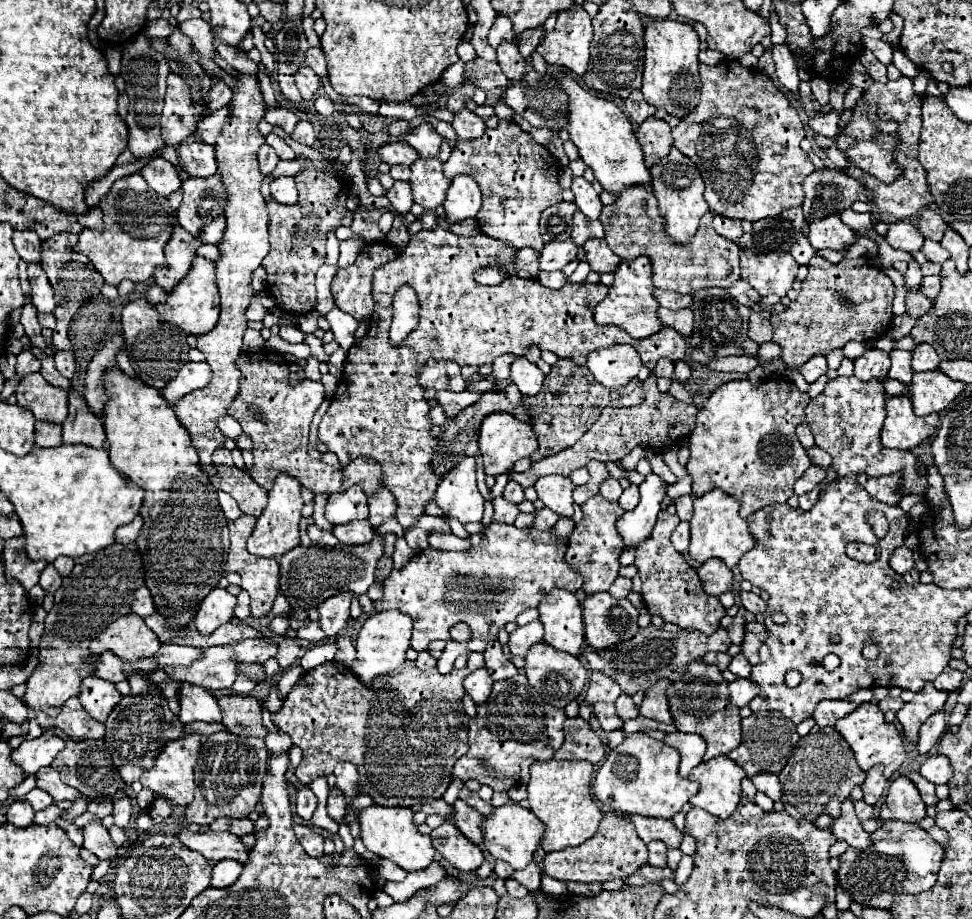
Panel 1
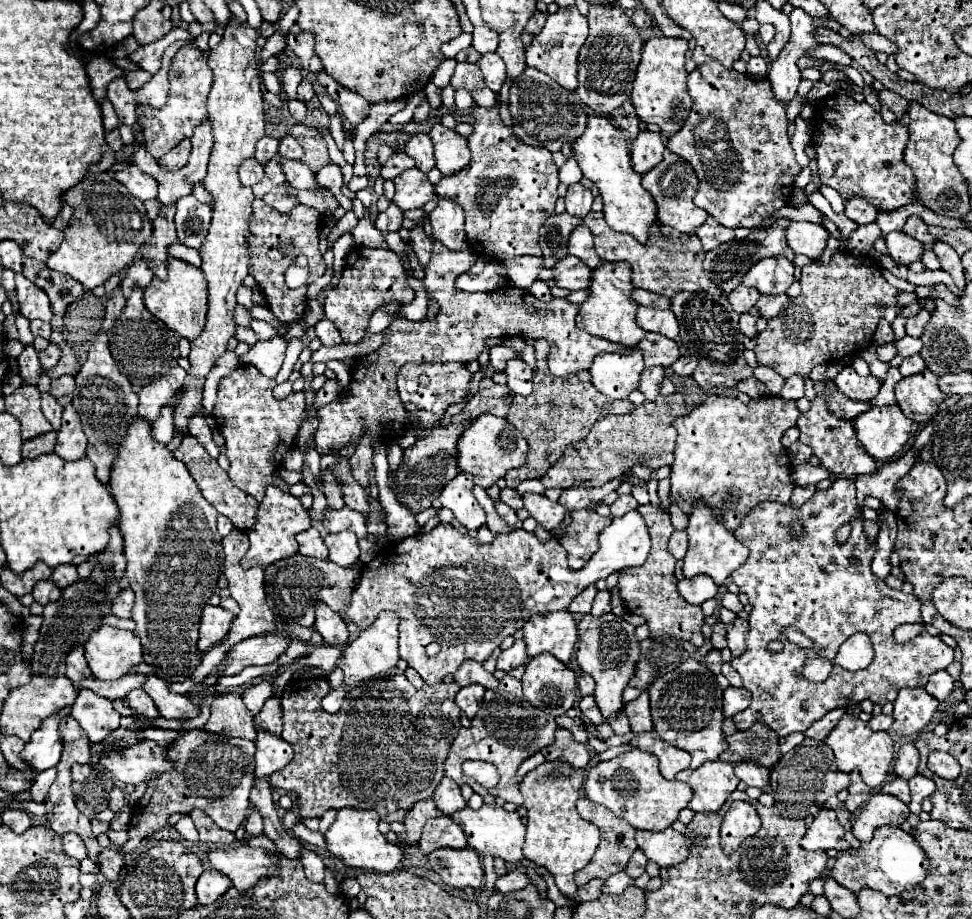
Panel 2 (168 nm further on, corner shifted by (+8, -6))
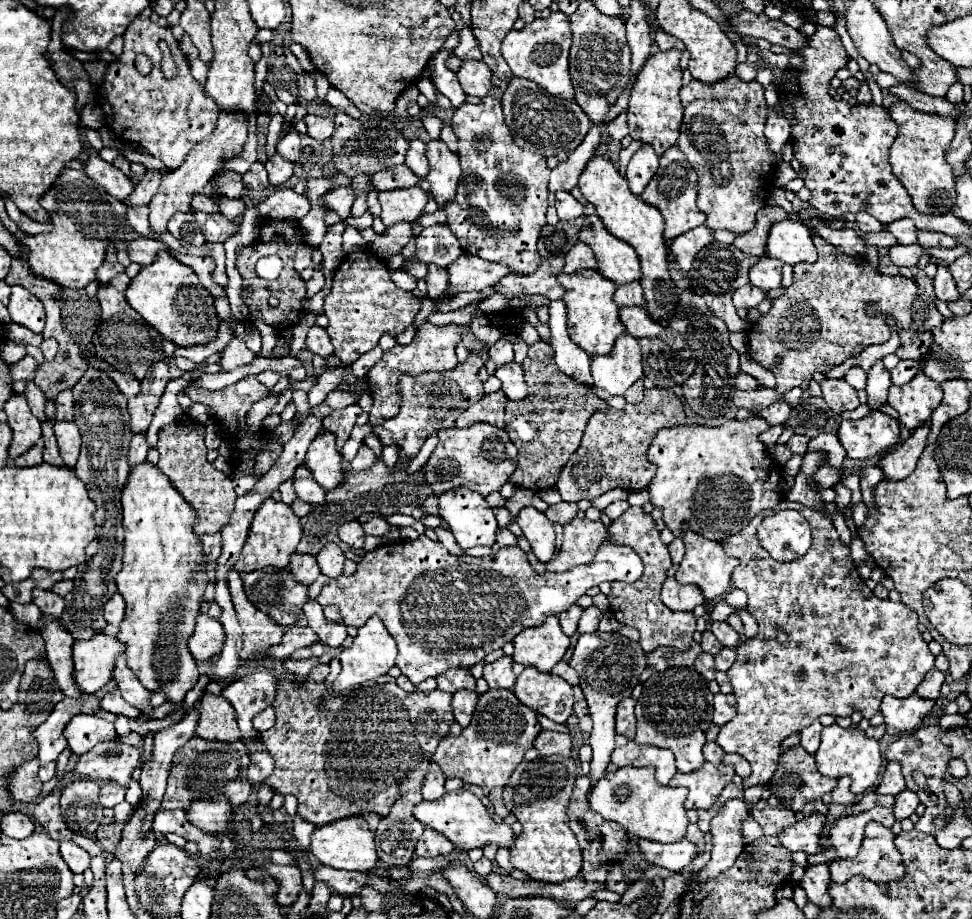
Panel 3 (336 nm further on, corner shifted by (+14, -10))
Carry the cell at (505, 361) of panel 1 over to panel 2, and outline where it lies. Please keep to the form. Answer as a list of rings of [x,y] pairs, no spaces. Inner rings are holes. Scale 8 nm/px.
[[[506,346],[490,348],[490,366],[494,368],[494,372],[502,372],[506,362],[512,358],[516,358],[516,352],[512,348],[506,348]]]

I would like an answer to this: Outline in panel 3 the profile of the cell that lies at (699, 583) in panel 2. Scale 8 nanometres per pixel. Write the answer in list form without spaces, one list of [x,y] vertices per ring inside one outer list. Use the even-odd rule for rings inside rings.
[[[666,578],[662,584],[660,600],[670,610],[694,610],[698,604],[704,604],[700,588],[692,584],[680,584],[676,578]]]

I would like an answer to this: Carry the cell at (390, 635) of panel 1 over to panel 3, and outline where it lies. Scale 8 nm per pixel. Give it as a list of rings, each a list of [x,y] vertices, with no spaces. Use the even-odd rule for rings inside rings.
[[[372,616],[362,628],[358,628],[358,636],[354,638],[354,644],[346,650],[340,652],[340,664],[342,664],[342,672],[336,678],[336,682],[332,682],[332,690],[338,694],[342,690],[360,686],[368,680],[376,680],[378,676],[386,674],[396,660],[396,642],[394,638],[388,634],[388,630],[384,628],[384,624],[380,622],[378,616]]]

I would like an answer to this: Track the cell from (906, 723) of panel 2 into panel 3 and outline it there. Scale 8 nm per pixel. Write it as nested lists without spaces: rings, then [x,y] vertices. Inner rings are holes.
[[[912,694],[908,698],[894,698],[884,696],[882,700],[882,716],[886,724],[886,734],[902,734],[912,732],[920,726],[920,722],[932,712],[934,702],[922,700],[918,694]]]

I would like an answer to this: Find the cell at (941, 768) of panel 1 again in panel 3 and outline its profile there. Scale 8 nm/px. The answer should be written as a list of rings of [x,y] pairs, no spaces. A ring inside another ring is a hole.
[[[904,790],[896,796],[896,802],[894,802],[894,816],[896,820],[904,820],[904,818],[910,818],[914,812],[916,812],[916,806],[920,804],[918,796],[912,792],[912,790]]]

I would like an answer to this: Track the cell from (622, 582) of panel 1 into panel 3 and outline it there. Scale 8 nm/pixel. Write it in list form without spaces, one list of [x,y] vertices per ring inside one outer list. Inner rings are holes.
[[[588,606],[588,608],[582,612],[582,618],[580,618],[580,622],[578,622],[578,632],[580,632],[580,634],[596,632],[600,620],[602,620],[602,612],[600,612],[596,606]]]

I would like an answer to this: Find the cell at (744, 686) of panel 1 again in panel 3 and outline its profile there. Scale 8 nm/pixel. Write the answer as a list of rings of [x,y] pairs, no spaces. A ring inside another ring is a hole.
[[[716,694],[714,696],[714,724],[724,726],[736,716],[736,698],[734,694]]]

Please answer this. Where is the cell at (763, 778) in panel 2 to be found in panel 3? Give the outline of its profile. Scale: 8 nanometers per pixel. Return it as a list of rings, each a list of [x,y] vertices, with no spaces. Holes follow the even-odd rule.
[[[726,754],[724,756],[724,764],[732,764],[736,768],[736,774],[746,778],[750,774],[750,764],[746,758],[740,758],[738,754]]]

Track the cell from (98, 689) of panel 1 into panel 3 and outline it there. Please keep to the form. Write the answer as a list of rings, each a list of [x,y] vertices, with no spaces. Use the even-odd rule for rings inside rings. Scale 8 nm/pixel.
[[[78,714],[68,722],[64,736],[68,740],[68,748],[72,750],[72,754],[82,756],[84,752],[92,750],[98,742],[116,740],[118,734],[112,722],[106,722],[92,714]]]

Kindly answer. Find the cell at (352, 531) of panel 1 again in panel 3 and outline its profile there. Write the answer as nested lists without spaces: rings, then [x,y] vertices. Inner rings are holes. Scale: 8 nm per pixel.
[[[334,542],[326,544],[320,550],[320,554],[316,556],[316,560],[318,560],[318,566],[320,566],[322,574],[326,574],[328,578],[342,576],[342,566],[344,566],[346,558],[344,558],[344,552],[338,544],[334,544]]]

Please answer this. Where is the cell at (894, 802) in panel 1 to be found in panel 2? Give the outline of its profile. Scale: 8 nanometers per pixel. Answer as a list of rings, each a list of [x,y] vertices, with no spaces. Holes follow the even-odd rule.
[[[872,794],[872,798],[862,806],[860,814],[854,820],[854,836],[862,842],[872,838],[872,832],[884,824],[904,824],[908,820],[908,804],[898,800],[892,794]]]

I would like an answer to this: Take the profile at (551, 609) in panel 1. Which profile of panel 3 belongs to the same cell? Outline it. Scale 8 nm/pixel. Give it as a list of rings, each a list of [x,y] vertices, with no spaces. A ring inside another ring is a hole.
[[[548,616],[544,624],[522,630],[514,640],[514,662],[534,666],[540,672],[550,672],[552,666],[562,660],[570,646],[570,640],[560,632],[556,616]]]

